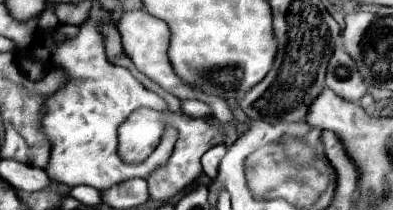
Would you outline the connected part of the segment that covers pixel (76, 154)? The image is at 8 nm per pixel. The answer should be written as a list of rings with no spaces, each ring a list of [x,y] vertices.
[[[95,19],[83,23],[79,35],[67,39],[61,45],[53,45],[51,31],[38,29],[37,35],[37,45],[29,49],[31,57],[45,63],[49,69],[63,67],[69,75],[69,85],[57,91],[47,101],[43,113],[45,135],[53,141],[53,153],[49,159],[47,175],[53,181],[67,183],[71,187],[89,185],[99,191],[135,177],[147,179],[157,165],[163,165],[169,159],[173,143],[161,143],[155,147],[147,161],[129,165],[117,153],[117,129],[135,109],[147,107],[155,111],[165,111],[165,101],[153,91],[147,91],[127,69],[115,67],[107,61],[105,37],[99,31]]]

